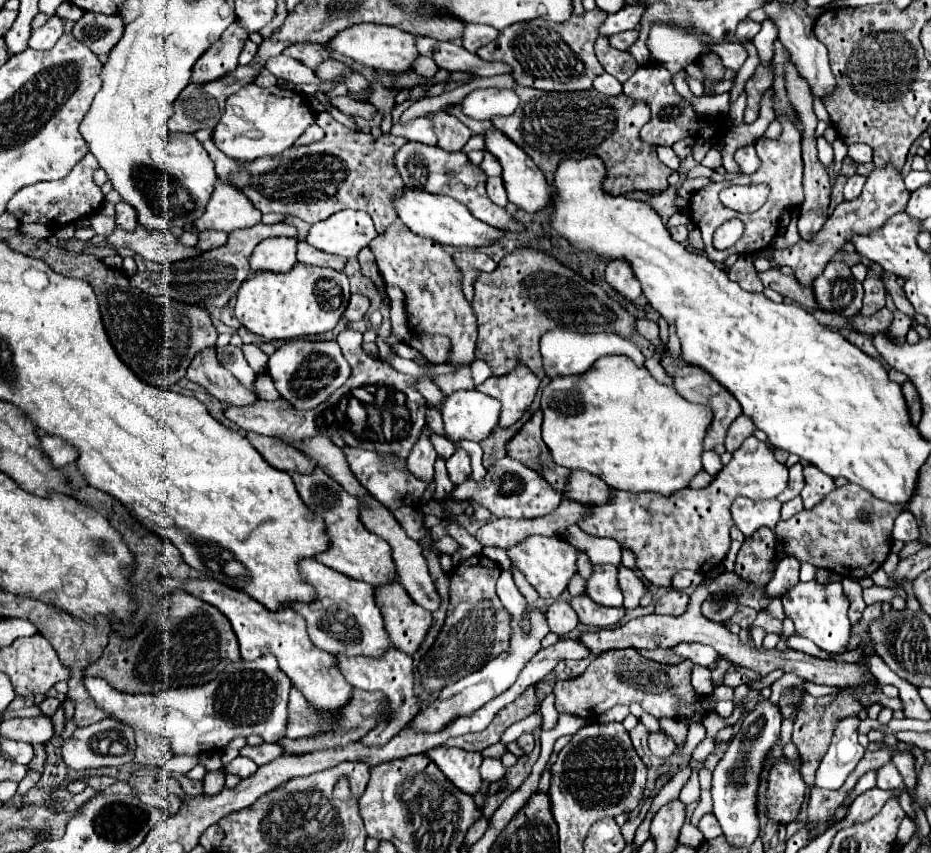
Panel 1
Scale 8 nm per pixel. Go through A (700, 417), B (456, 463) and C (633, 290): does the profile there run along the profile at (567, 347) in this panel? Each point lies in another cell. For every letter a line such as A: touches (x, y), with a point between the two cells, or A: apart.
A: touches (597, 359)
B: apart
C: apart

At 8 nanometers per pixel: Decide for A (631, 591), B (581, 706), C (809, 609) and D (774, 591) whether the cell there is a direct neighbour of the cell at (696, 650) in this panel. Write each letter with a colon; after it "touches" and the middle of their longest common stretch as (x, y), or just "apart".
A: apart
B: touches (689, 659)
C: apart
D: apart

